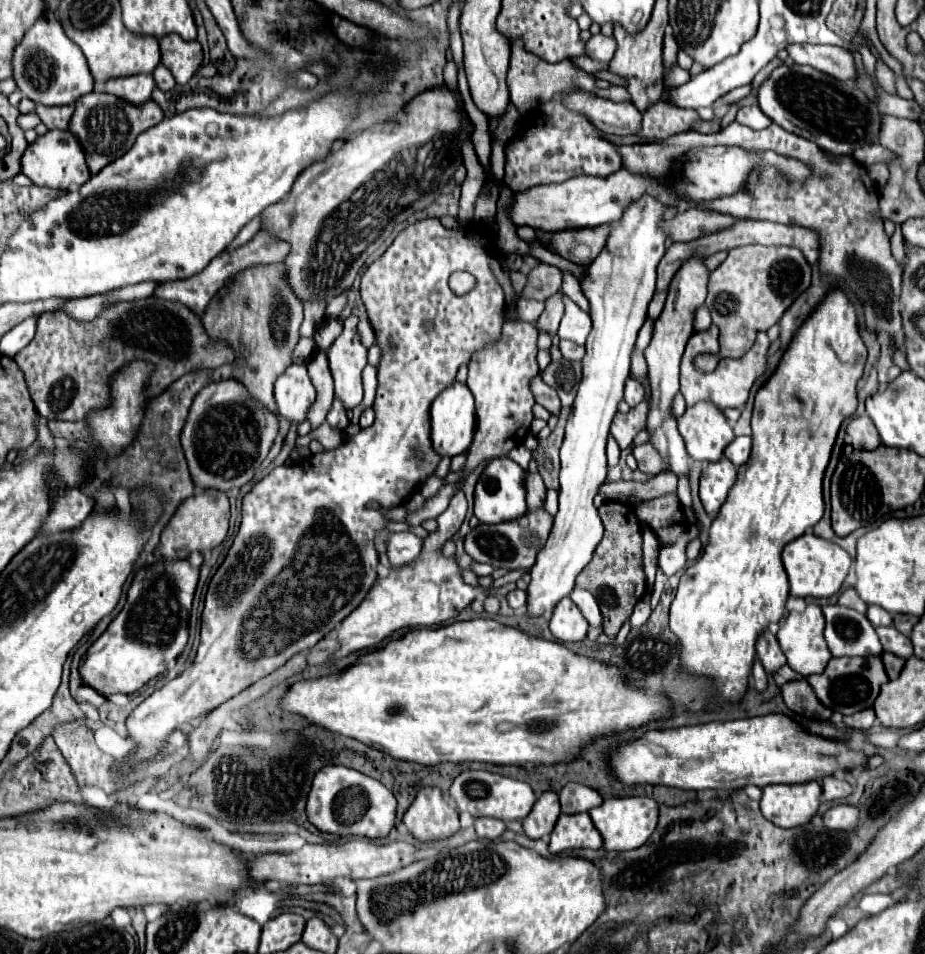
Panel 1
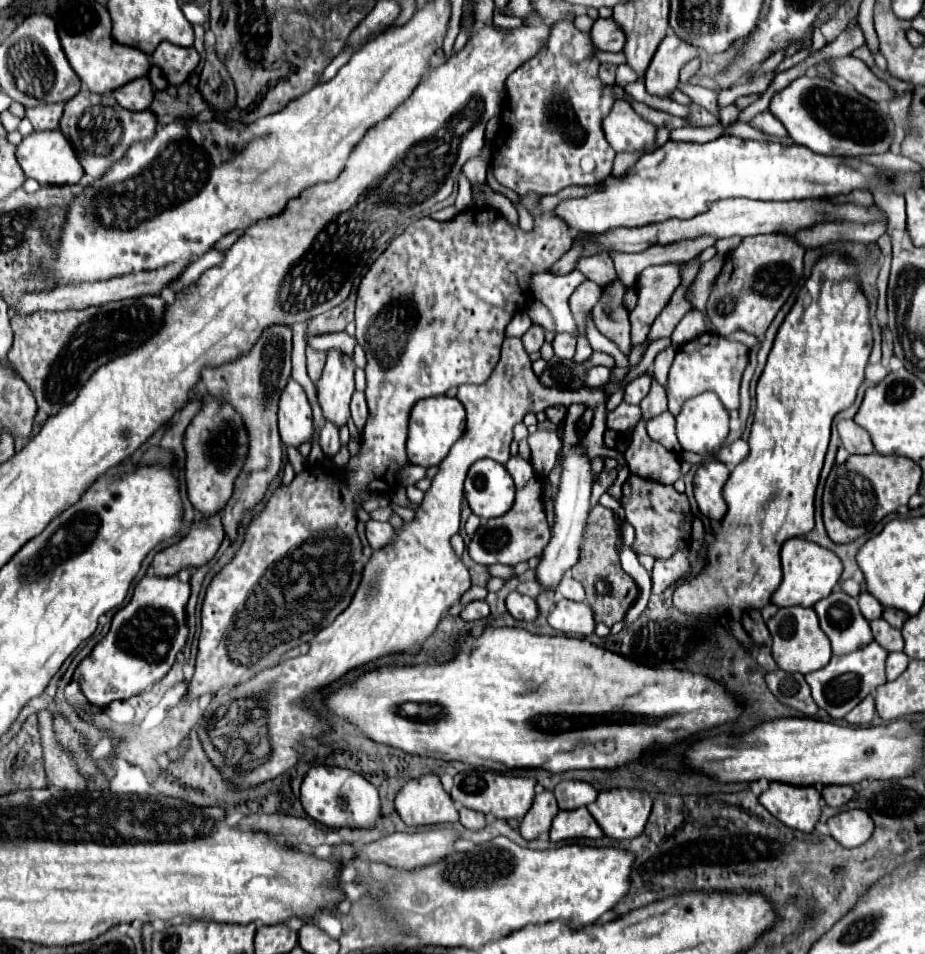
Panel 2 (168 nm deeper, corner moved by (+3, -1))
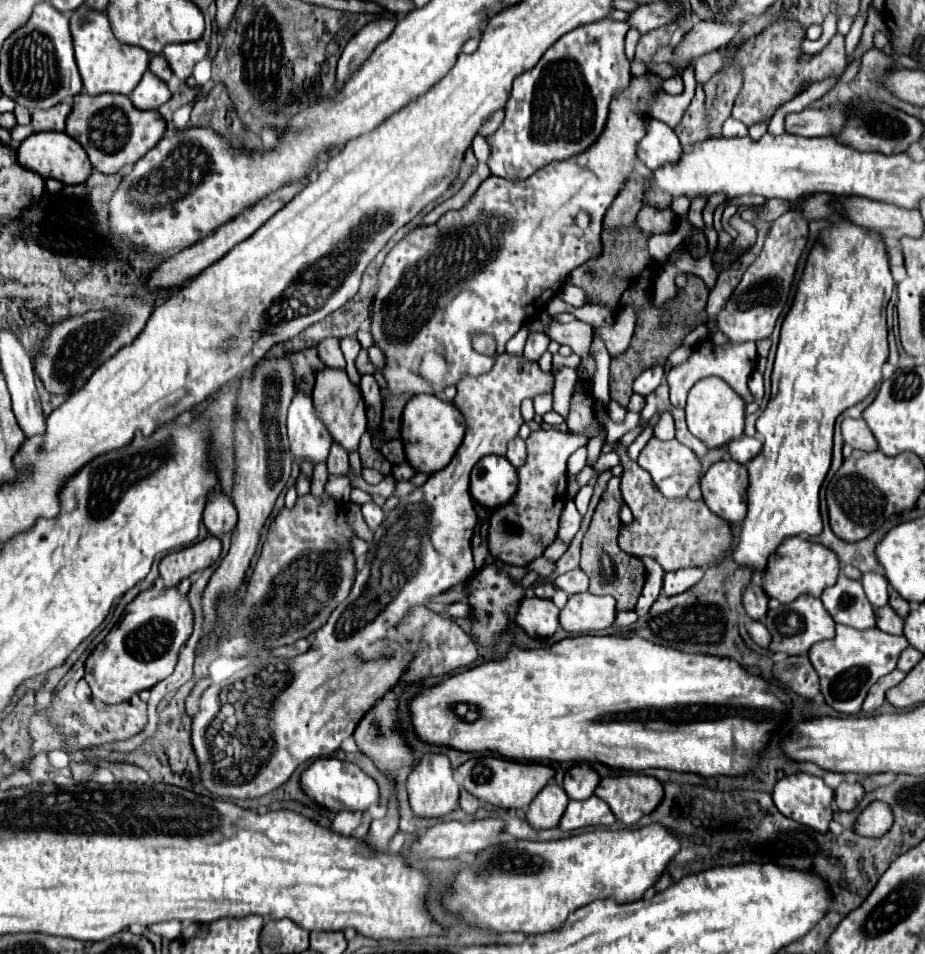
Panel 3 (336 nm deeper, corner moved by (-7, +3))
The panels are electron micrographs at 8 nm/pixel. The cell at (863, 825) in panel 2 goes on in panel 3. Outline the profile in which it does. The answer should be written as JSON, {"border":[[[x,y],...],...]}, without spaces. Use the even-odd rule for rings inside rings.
{"border":[[[871,802],[855,822],[855,832],[867,838],[879,838],[893,826],[893,812],[885,802]]]}

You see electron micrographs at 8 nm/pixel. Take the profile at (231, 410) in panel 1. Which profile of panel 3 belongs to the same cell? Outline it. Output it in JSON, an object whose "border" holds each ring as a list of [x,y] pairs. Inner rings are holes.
{"border":[[[215,490],[209,500],[207,500],[207,508],[205,508],[205,516],[203,522],[209,530],[211,536],[223,536],[227,532],[231,532],[237,524],[237,510],[233,506],[233,502],[221,492]]]}

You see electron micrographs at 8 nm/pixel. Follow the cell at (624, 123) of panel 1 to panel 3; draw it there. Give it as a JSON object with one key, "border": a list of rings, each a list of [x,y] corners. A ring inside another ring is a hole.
{"border":[[[655,118],[649,120],[647,134],[637,146],[639,160],[649,170],[657,170],[659,166],[677,162],[681,158],[681,154],[683,154],[683,150],[681,150],[679,138],[673,132],[673,128],[669,128],[667,124],[663,124]]]}

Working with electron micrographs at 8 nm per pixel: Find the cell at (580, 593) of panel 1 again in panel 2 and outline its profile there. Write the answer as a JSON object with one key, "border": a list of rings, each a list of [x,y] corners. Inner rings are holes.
{"border":[[[567,574],[555,588],[563,598],[569,598],[569,600],[577,600],[577,602],[583,602],[585,600],[585,590],[583,586],[571,578],[571,574]]]}

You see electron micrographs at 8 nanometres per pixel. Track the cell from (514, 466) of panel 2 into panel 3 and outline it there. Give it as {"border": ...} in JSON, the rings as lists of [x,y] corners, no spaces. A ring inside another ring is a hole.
{"border":[[[517,436],[517,438],[513,438],[509,444],[507,444],[507,454],[505,454],[505,458],[515,466],[515,468],[519,468],[523,462],[525,462],[525,442]]]}

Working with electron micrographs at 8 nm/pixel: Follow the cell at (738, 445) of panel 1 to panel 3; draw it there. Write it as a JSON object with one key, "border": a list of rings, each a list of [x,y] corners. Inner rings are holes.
{"border":[[[741,436],[733,442],[729,442],[729,454],[735,462],[739,464],[747,464],[749,460],[753,460],[757,454],[761,452],[761,442],[757,438],[749,438],[749,436]]]}

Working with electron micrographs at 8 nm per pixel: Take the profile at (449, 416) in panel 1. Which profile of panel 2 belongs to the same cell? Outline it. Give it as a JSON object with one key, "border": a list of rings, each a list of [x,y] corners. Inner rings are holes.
{"border":[[[433,396],[433,398],[423,398],[413,410],[411,410],[411,420],[409,420],[409,460],[431,468],[437,466],[451,450],[451,446],[461,438],[465,430],[465,408],[457,398],[449,396]]]}

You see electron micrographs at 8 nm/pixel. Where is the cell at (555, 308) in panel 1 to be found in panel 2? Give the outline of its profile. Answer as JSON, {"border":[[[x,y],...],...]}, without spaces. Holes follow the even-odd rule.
{"border":[[[533,324],[523,336],[521,336],[521,340],[523,340],[523,346],[525,346],[525,350],[531,354],[531,352],[537,352],[541,346],[543,346],[543,342],[545,342],[545,330],[541,328],[541,326],[537,326],[537,324]]]}

